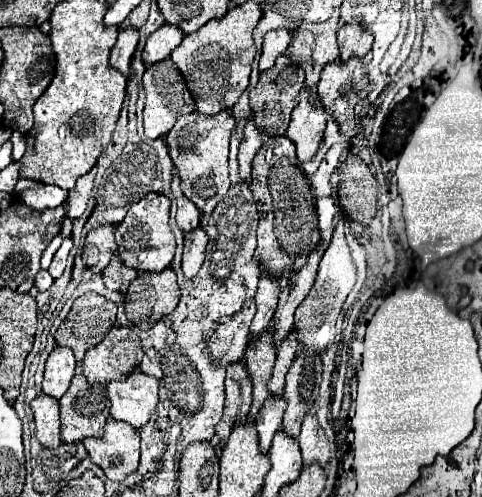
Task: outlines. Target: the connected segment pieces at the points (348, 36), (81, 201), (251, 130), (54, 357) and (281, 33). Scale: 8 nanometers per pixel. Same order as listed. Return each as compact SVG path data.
M347 22L339 28L339 50L341 62L347 62L351 56L365 56L371 50L373 34L365 28L363 22Z
M97 166L87 172L85 176L81 176L77 180L77 186L69 192L69 198L67 198L67 218L75 220L79 218L85 208L87 208L87 202L89 202L89 194L91 194L91 188L93 188L93 178L97 174Z
M249 120L245 126L245 132L243 132L243 142L239 146L239 174L243 180L251 174L251 160L257 154L257 150L261 148L261 144L263 144L263 136L257 130L255 122Z
M55 346L45 364L43 392L53 398L61 398L67 392L73 374L75 374L75 358L71 348Z
M277 28L265 34L265 42L263 42L263 54L259 58L259 70L267 70L275 64L277 56L285 54L287 46L291 40L291 32L287 28Z

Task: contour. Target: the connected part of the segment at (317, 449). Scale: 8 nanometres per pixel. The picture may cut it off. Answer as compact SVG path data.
M307 416L303 420L303 428L299 434L299 444L301 444L301 454L303 454L303 464L319 462L321 466L327 464L329 460L329 442L319 426L319 422L313 416Z

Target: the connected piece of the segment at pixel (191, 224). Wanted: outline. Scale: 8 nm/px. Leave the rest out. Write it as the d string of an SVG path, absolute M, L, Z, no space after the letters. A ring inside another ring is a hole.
M173 174L173 180L171 180L171 190L173 190L173 196L175 196L175 202L177 202L177 224L183 232L191 232L193 228L199 226L199 208L183 196L181 192L181 186L179 186L179 176Z

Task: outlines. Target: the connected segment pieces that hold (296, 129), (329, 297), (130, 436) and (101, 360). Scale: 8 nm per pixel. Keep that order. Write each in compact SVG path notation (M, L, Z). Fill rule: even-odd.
M303 88L301 100L295 106L295 110L291 114L291 124L287 128L287 136L297 146L297 156L299 156L299 150L311 148L311 134L323 132L329 118L331 118L331 114L321 104L321 98L311 96L311 92L307 88Z
M341 220L337 224L331 244L319 264L317 280L315 280L311 292L307 294L307 298L301 302L301 306L295 312L295 330L297 330L297 338L303 346L331 346L335 342L337 316L343 308L345 298L349 296L349 292L353 290L353 286L357 282L357 268L355 268L355 262L351 258L351 250L345 240L343 224L345 224L345 220Z
M113 418L107 420L101 438L83 440L89 458L103 468L109 480L125 480L139 466L139 430Z
M115 326L97 346L89 348L83 358L83 374L93 382L113 382L129 376L141 362L143 348L131 328Z

